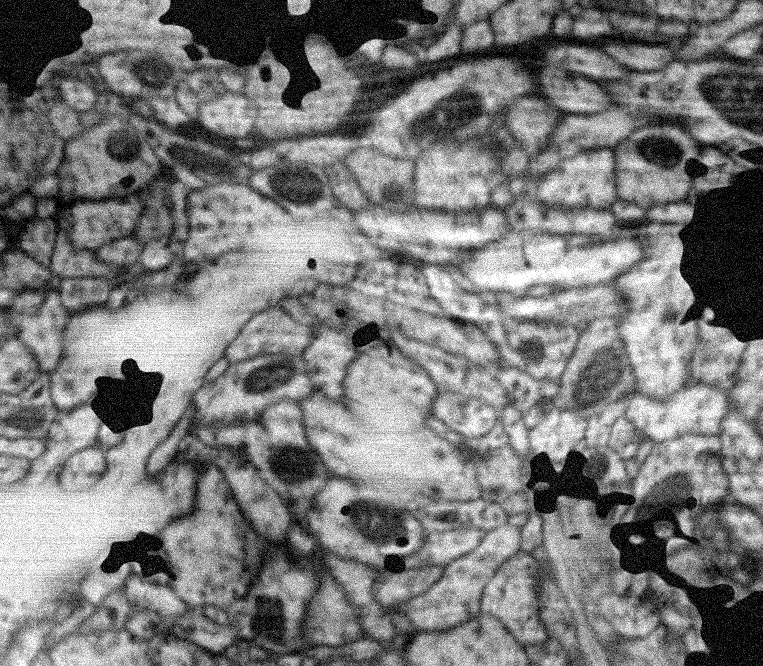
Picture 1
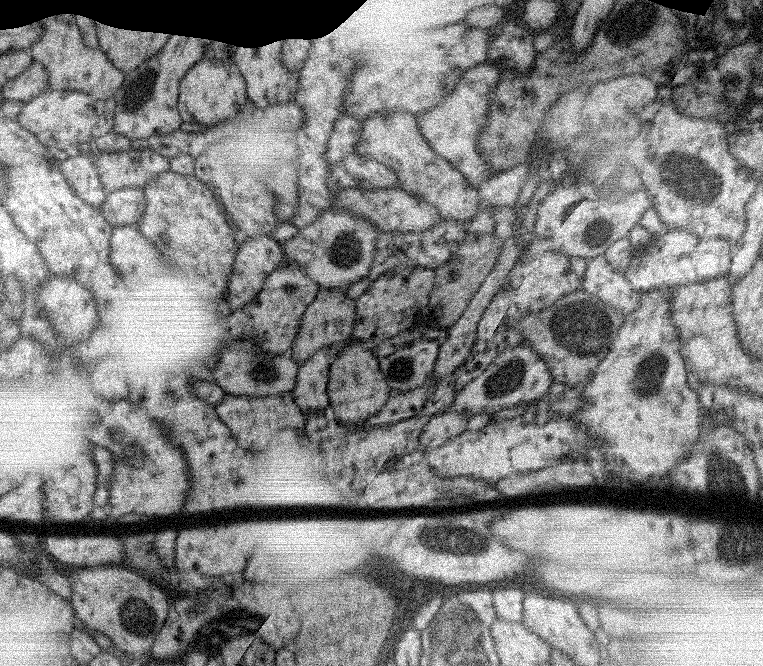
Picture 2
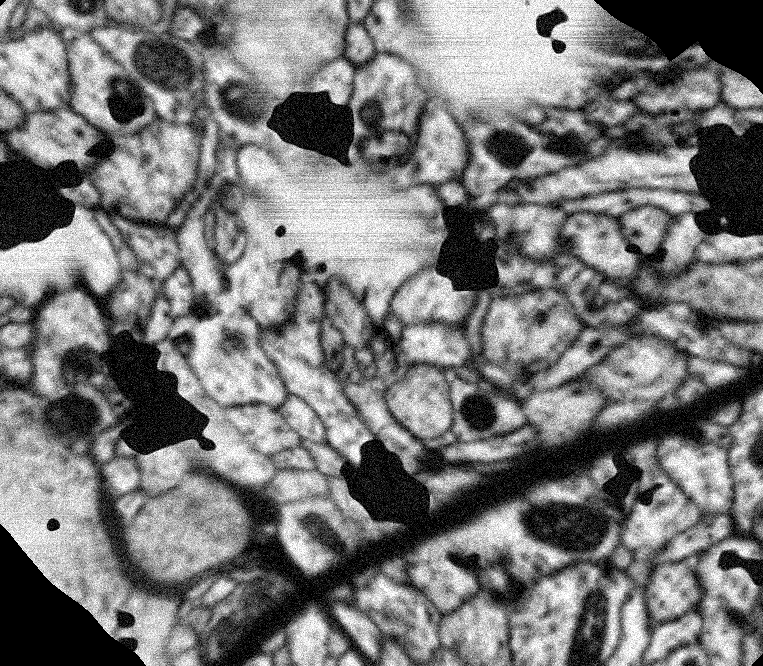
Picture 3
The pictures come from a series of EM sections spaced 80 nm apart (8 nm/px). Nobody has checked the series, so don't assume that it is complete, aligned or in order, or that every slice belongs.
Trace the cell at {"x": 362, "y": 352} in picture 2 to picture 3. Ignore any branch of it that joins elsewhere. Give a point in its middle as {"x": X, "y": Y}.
{"x": 420, "y": 406}

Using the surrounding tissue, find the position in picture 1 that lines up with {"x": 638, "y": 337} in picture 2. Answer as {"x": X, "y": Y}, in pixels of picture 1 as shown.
{"x": 648, "y": 349}

